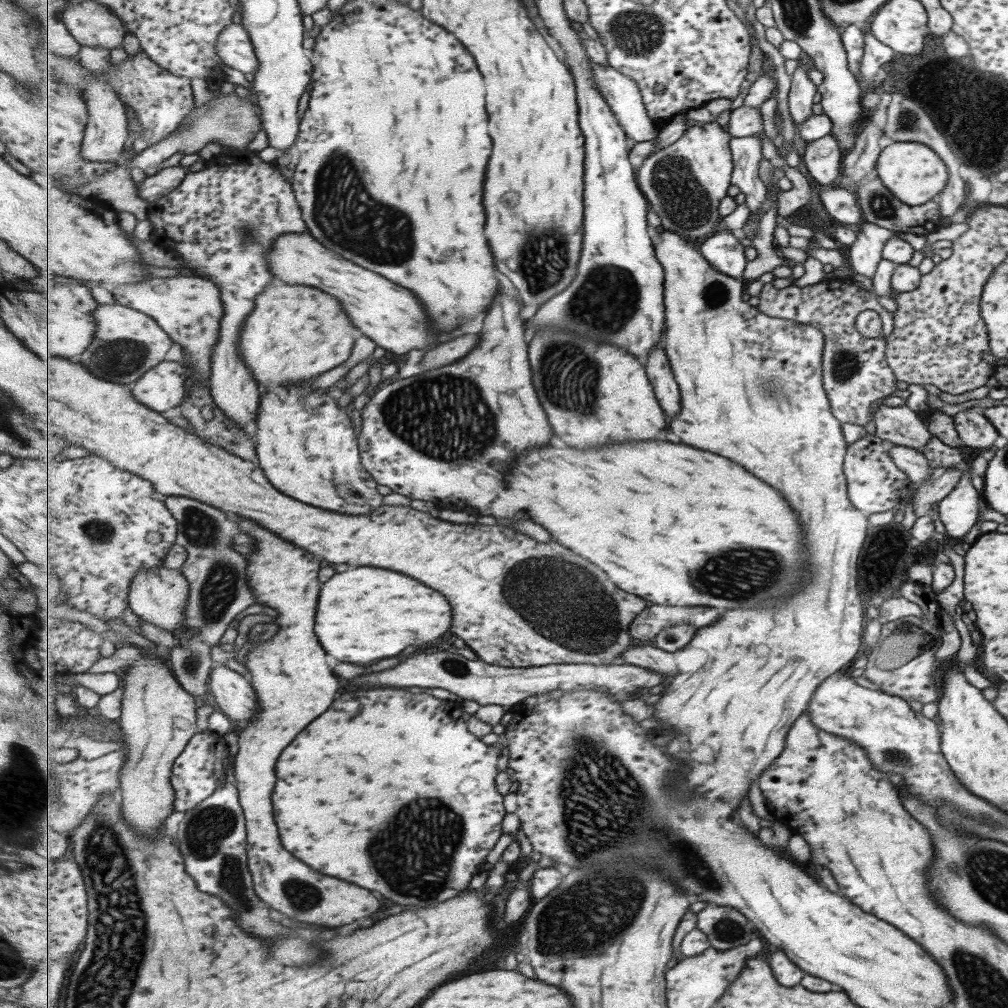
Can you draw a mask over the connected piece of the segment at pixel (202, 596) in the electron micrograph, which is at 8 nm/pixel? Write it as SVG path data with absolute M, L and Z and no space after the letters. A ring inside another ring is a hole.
M168 496L166 504L179 521L180 535L176 544L187 549L188 559L181 571L190 582L187 618L180 634L177 634L182 644L170 649L169 659L173 674L183 688L196 698L197 703L207 704L213 697L209 685L215 667L211 648L221 642L231 620L256 603L247 576L250 558L235 550L235 537L241 534L240 522L224 510L186 496Z

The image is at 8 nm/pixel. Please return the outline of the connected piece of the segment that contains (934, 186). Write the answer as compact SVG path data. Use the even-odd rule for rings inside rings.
M898 142L886 146L885 150L880 150L874 168L883 186L888 188L897 200L909 206L931 200L943 190L947 180L945 164L939 160L939 156L931 148L925 148L917 142Z

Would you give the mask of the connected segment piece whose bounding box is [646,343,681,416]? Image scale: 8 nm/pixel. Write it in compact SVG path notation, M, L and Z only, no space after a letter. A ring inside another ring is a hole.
M663 343L653 349L653 356L649 355L648 363L649 381L657 388L657 398L665 408L667 416L677 416L681 412L681 391L677 383L675 372L672 371L667 351Z

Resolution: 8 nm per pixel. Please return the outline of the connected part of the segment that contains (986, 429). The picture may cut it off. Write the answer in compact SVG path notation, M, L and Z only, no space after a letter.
M978 409L958 411L953 415L954 429L960 443L967 448L990 448L998 432Z

